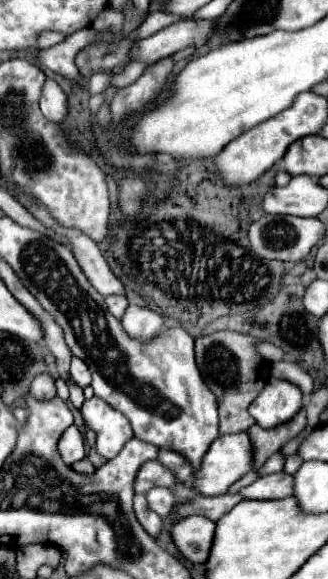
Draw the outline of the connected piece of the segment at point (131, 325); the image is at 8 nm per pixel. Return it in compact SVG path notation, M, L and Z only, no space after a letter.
M137 305L127 307L125 315L121 317L121 323L123 323L123 329L129 333L129 337L137 337L137 339L155 337L165 329L159 313L151 309L141 309Z

